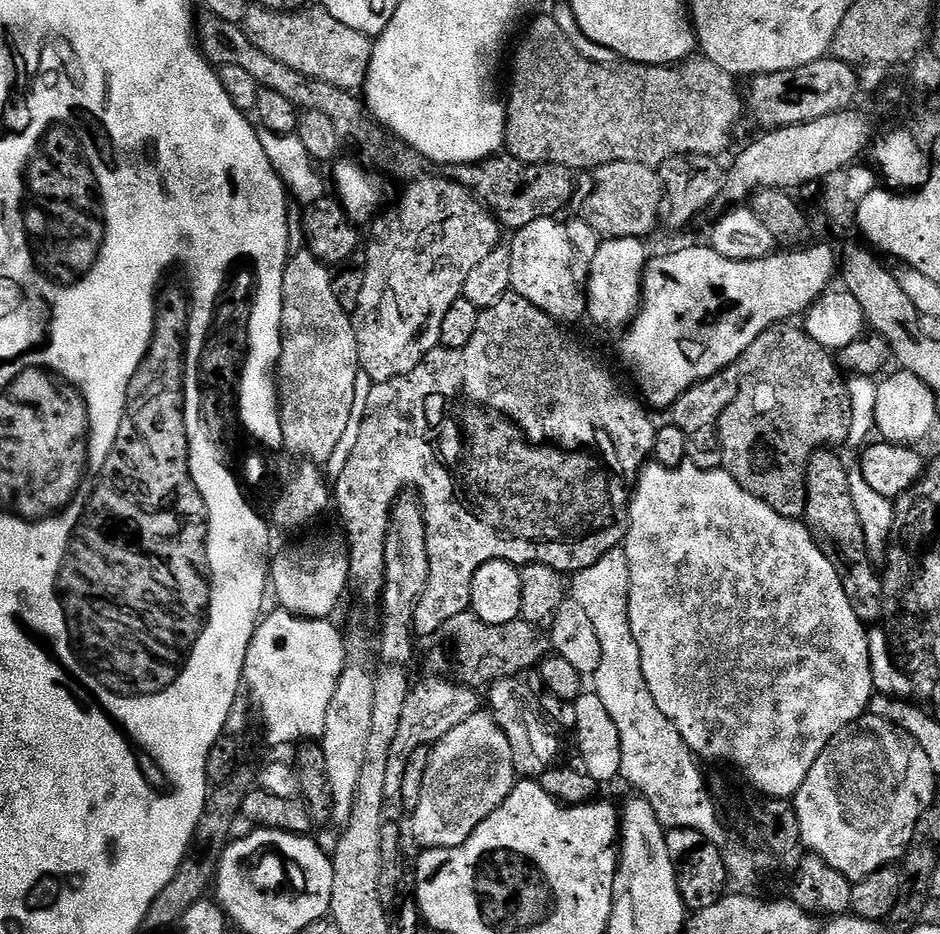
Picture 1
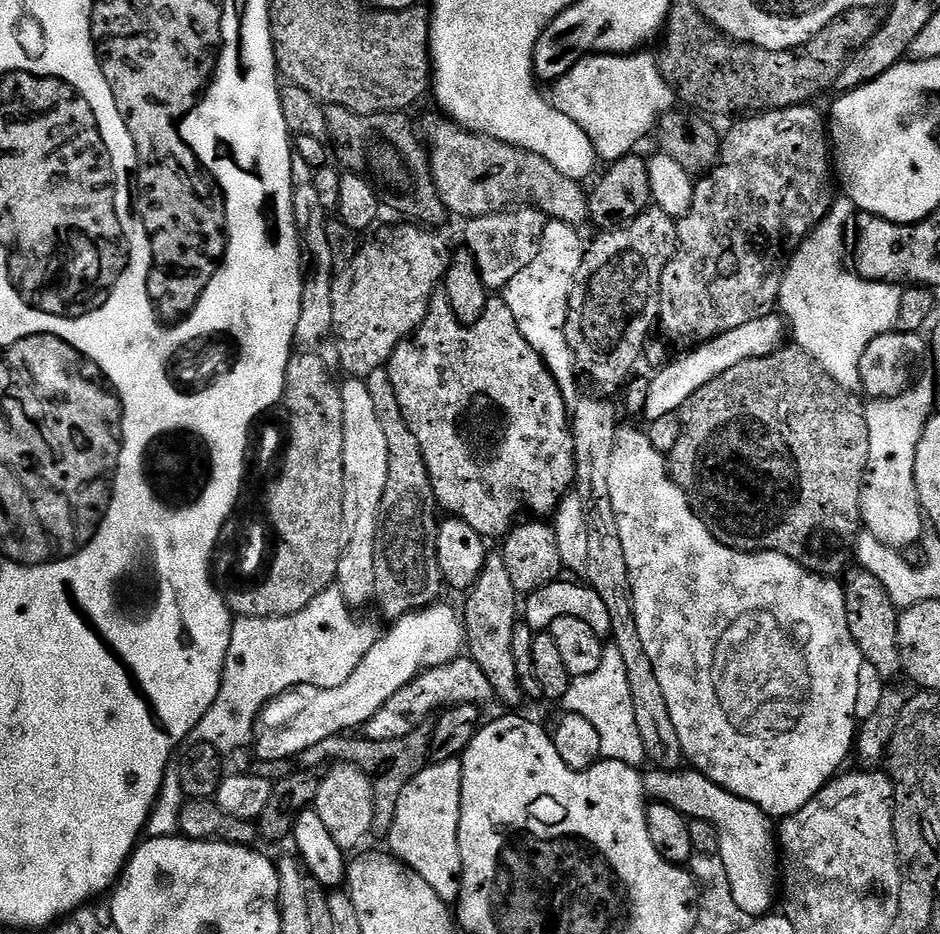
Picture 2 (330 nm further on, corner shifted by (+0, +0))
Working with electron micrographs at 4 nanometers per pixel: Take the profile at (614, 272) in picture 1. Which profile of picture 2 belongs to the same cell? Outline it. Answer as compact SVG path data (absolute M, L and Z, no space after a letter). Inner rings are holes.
M621 427L616 433L616 445L614 446L614 454L610 458L610 502L614 506L614 514L616 515L616 525L618 526L618 538L622 538L622 554L626 558L626 570L630 574L630 590L632 591L632 605L634 606L634 614L638 622L638 638L642 638L642 646L646 649L646 655L650 658L650 663L654 666L654 674L658 677L658 686L662 686L662 694L666 698L666 707L670 709L670 719L674 722L674 730L678 730L678 742L682 742L682 750L684 751L685 761L695 771L701 772L707 780L712 780L718 786L722 786L730 794L734 794L738 798L742 798L746 802L750 802L754 806L761 808L770 818L783 818L785 816L793 816L796 812L802 810L802 806L806 806L821 792L829 780L833 779L845 767L843 766L854 752L856 742L856 734L858 731L858 721L856 718L856 707L858 706L858 674L862 671L864 663L864 655L858 650L858 646L854 642L854 638L850 634L850 626L846 618L846 598L844 597L844 586L839 579L822 578L817 572L806 570L798 562L794 562L790 558L786 558L786 554L778 554L777 552L739 552L737 548L731 548L721 542L718 537L712 533L711 528L704 523L696 514L696 509L689 502L688 496L682 491L674 481L672 475L668 473L668 462L665 453L659 452L650 442L647 431L636 428Z

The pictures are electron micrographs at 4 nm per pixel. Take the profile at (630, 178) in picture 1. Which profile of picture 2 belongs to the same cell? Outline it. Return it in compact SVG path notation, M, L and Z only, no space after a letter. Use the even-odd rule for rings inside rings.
M436 116L425 118L422 139L430 149L432 183L445 209L449 208L456 216L471 218L531 206L543 212L548 220L580 226L583 220L589 219L589 193L586 188L584 192L581 181L558 174L558 170L538 154L495 140L493 136L469 132L451 119Z

